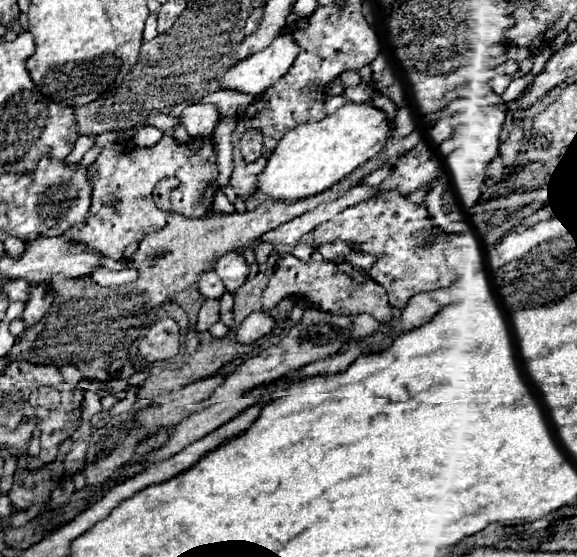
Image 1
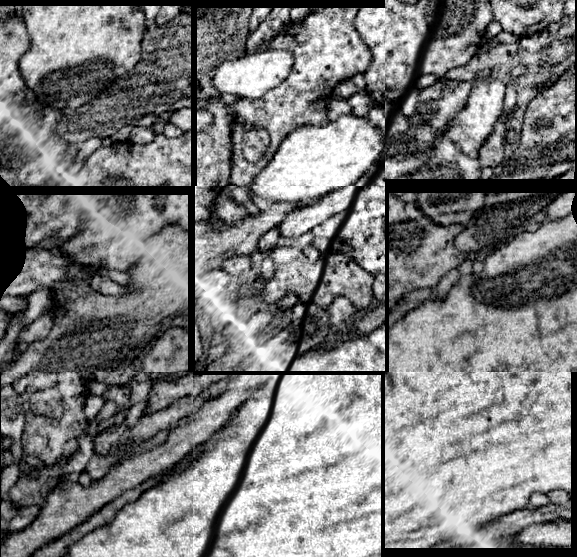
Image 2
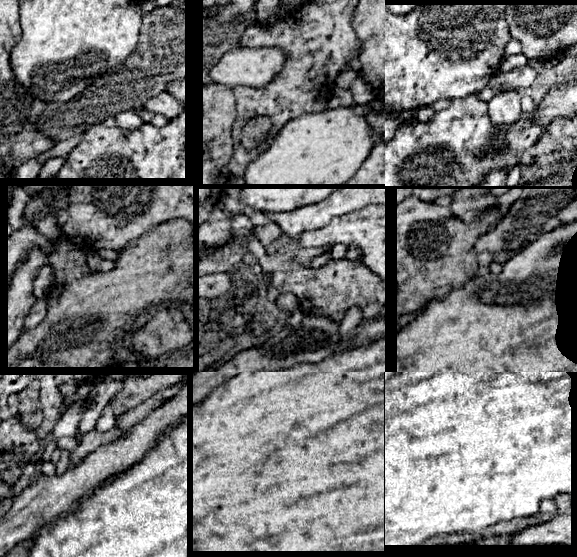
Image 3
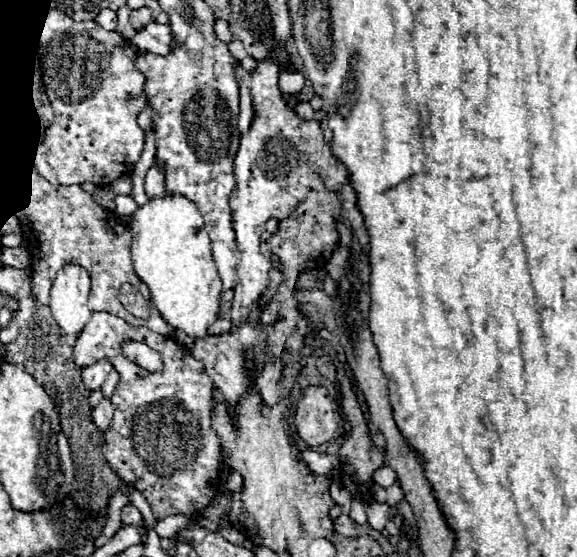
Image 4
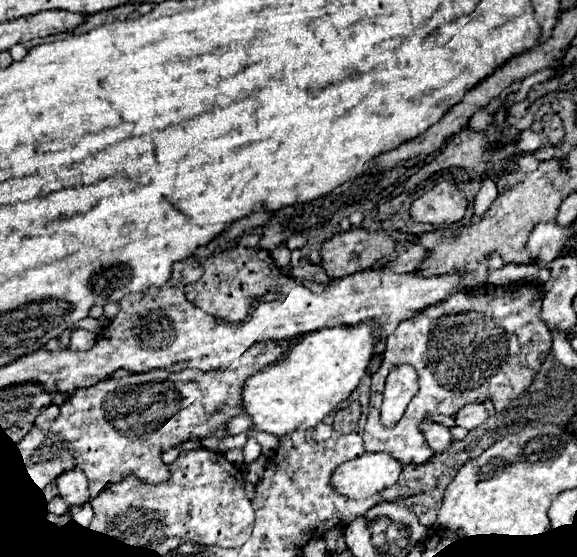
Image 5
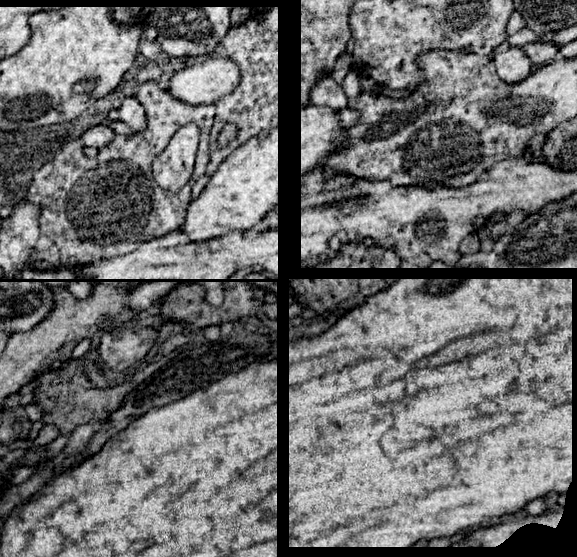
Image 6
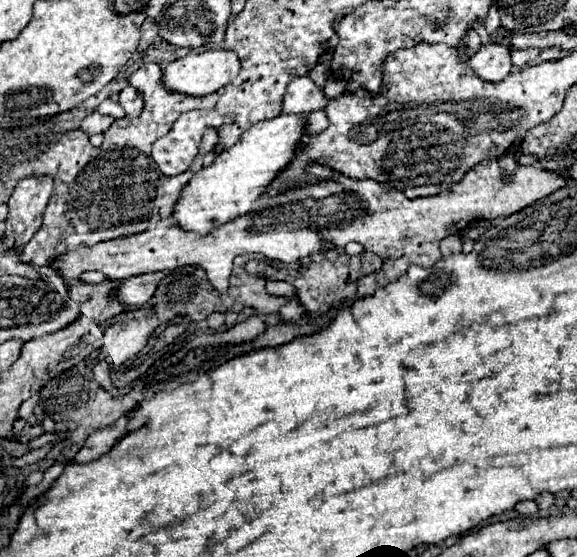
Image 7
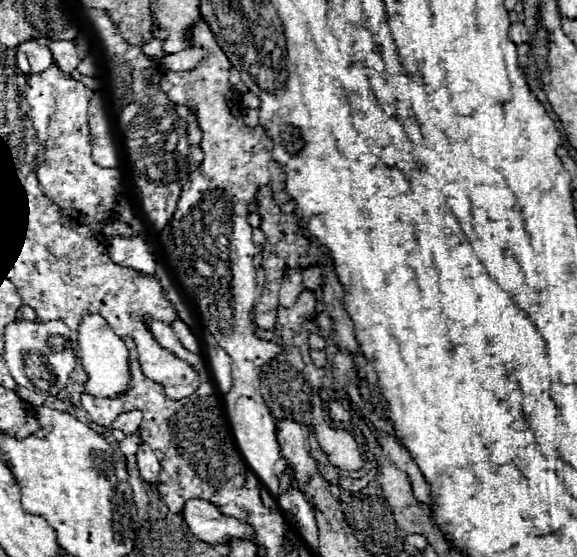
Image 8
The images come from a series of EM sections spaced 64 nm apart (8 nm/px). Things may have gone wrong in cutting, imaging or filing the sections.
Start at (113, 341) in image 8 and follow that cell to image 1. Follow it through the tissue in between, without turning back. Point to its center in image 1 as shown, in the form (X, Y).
(252, 76)

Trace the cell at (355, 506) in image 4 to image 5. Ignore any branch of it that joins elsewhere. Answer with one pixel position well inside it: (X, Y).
(528, 141)

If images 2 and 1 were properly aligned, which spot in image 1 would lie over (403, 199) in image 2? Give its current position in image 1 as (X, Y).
(420, 201)

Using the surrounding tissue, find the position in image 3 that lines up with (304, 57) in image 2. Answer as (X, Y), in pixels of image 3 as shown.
(307, 49)

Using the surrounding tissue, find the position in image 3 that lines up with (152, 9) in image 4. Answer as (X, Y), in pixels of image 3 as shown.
(529, 85)

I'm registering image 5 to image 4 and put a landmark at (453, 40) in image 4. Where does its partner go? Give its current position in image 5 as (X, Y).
(21, 188)

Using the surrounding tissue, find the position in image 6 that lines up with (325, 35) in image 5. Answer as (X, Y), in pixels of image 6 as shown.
(228, 533)

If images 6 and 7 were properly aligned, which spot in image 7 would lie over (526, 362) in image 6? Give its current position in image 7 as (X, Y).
(526, 365)

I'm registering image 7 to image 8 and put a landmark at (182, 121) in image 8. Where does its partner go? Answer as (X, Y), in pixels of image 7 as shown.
(445, 177)

